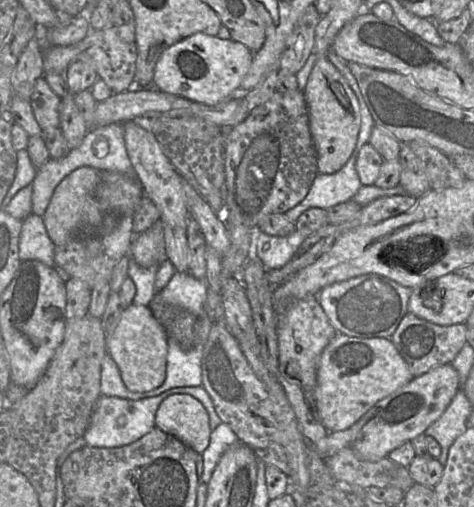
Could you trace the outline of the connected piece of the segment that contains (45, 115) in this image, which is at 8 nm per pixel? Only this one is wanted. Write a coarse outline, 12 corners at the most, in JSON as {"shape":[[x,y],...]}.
{"shape":[[45,79],[36,80],[29,99],[42,131],[60,127],[61,98]]}

